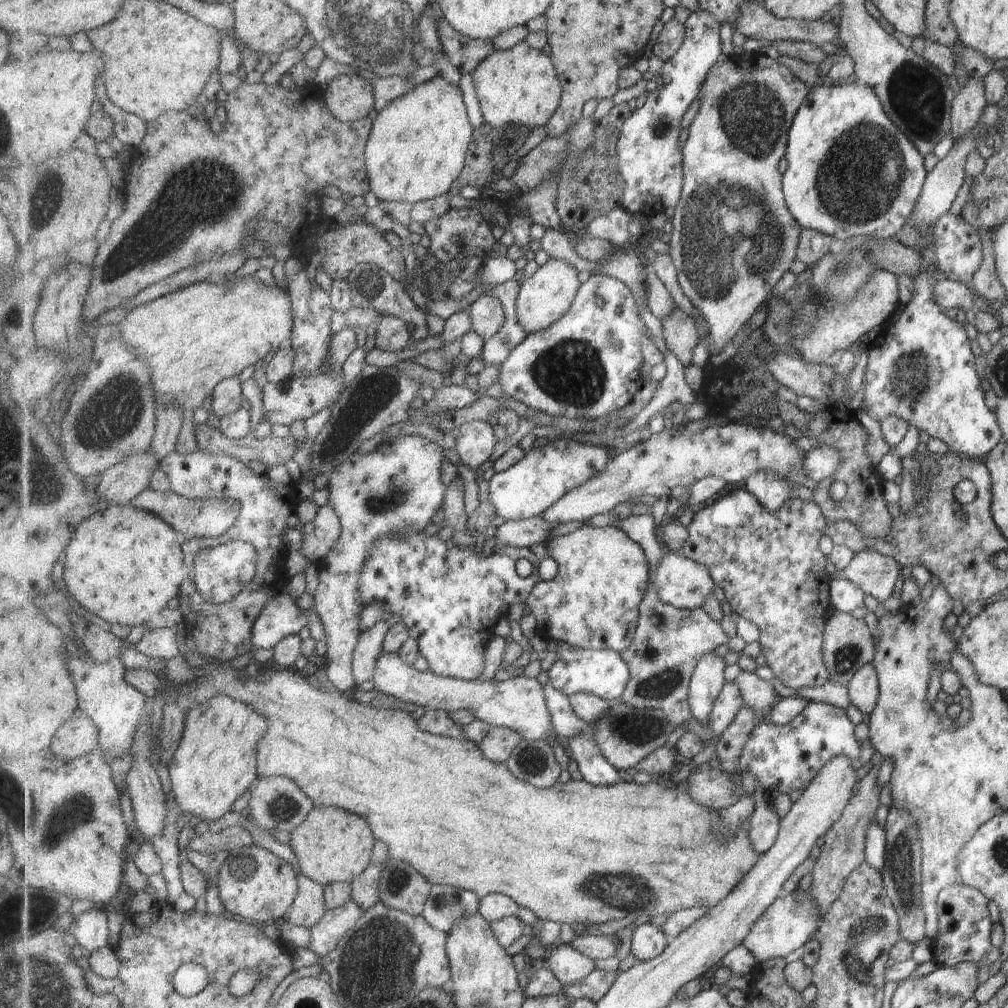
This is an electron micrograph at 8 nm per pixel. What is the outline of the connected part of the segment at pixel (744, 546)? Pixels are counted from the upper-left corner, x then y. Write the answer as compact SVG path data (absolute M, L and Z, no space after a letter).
M735 489L731 493L721 497L717 502L711 503L697 511L688 525L690 537L685 543L681 554L688 559L703 563L710 568L711 574L714 576L715 582L724 591L725 600L728 601L732 610L746 620L754 623L760 630L758 642L761 646L761 653L766 658L766 664L773 670L775 681L781 680L783 685L789 688L803 688L803 686L821 686L825 682L829 682L830 674L824 660L821 660L821 630L825 630L825 618L831 616L829 614L833 610L832 602L829 602L830 582L825 574L825 556L821 556L819 548L817 548L817 540L821 538L821 528L825 528L825 522L821 516L822 511L819 510L817 504L812 500L801 500L797 496L791 496L777 510L770 511L764 507L758 498L747 489Z

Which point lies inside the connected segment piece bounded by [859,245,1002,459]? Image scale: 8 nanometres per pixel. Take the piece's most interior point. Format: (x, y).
(919, 367)

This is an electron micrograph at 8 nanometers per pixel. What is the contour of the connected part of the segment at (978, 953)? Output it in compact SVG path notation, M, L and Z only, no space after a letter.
M961 883L942 888L937 893L935 908L939 930L933 942L931 942L932 960L937 966L952 967L963 961L974 962L979 983L991 979L1000 969L999 948L993 946L989 941L989 931L992 923L989 921L989 913L987 913L987 902L988 900L976 888L968 887Z

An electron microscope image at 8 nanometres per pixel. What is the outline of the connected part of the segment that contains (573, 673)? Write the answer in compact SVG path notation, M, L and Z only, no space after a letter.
M579 647L557 650L558 657L549 669L550 683L568 698L577 693L591 693L612 703L625 696L630 680L630 666L613 649L580 649Z

